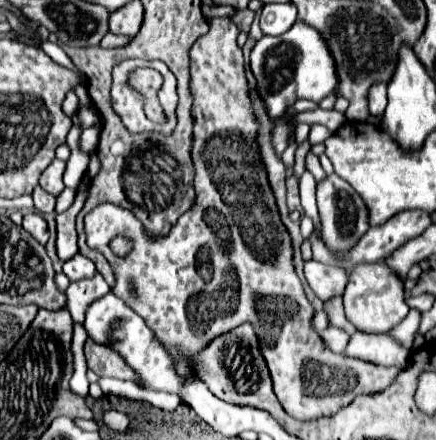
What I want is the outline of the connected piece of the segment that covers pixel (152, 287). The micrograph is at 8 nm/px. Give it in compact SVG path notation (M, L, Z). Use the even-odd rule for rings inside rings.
M212 18L208 24L210 32L198 38L190 48L190 92L194 100L192 160L196 166L194 188L198 188L194 206L178 218L178 222L166 236L150 236L146 234L144 224L130 210L118 208L116 204L100 204L84 218L88 246L108 258L116 276L112 292L120 296L130 308L134 308L138 316L144 318L160 344L172 354L174 368L182 380L196 378L194 358L202 352L202 348L206 348L220 334L226 334L236 326L250 322L258 336L260 352L270 370L274 394L286 414L304 422L318 420L318 414L334 414L362 392L376 392L390 386L394 374L398 374L400 368L374 366L364 360L334 354L324 348L318 334L312 330L310 320L314 310L294 272L292 242L280 222L274 194L268 186L266 170L260 162L254 140L258 122L250 110L242 48L236 44L240 30L230 18ZM116 234L124 234L134 240L134 250L130 252L130 256L118 258L112 254L108 242ZM128 280L134 282L134 294L130 294L128 290Z

